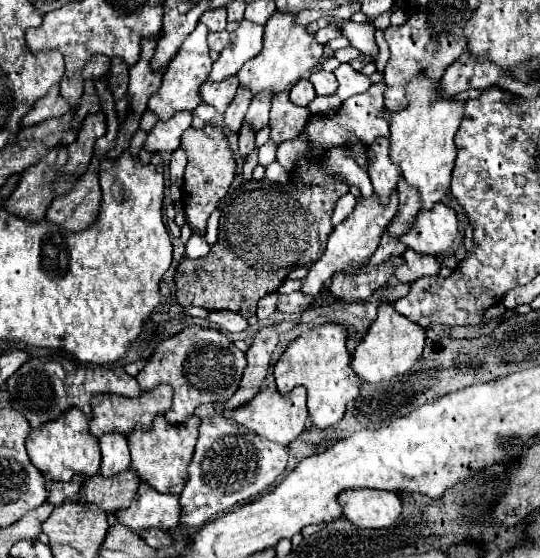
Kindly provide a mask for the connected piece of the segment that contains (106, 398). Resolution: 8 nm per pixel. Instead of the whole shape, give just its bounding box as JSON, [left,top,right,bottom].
[89,383,173,437]

